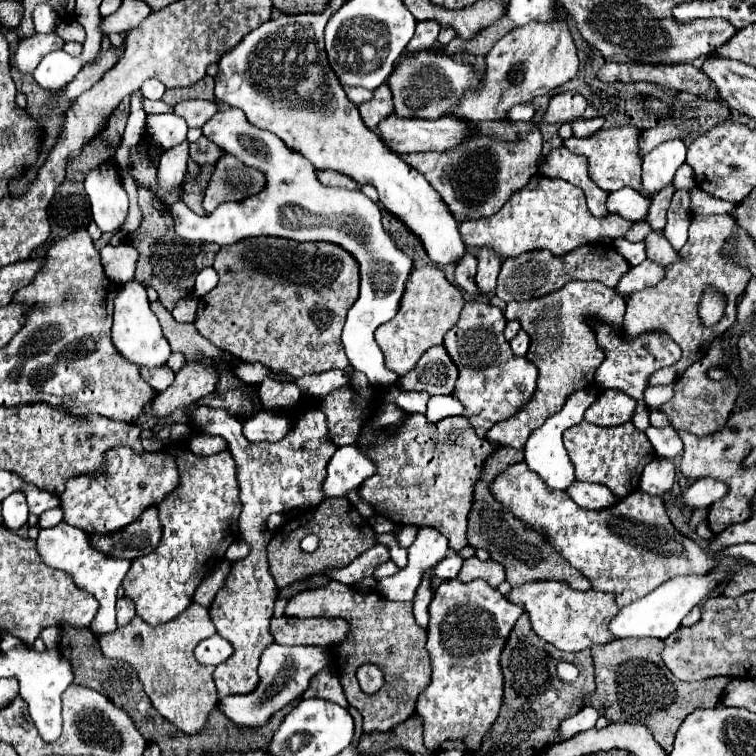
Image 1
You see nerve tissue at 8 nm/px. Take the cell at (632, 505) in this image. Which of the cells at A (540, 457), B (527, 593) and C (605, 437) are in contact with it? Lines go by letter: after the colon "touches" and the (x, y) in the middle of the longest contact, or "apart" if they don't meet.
A: touches (542, 479)
B: touches (609, 592)
C: touches (629, 492)

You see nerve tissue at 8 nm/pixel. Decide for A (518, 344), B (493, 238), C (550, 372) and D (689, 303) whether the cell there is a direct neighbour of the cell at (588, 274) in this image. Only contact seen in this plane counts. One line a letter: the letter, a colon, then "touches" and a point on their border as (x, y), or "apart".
A: apart
B: touches (556, 254)
C: touches (560, 288)
D: apart

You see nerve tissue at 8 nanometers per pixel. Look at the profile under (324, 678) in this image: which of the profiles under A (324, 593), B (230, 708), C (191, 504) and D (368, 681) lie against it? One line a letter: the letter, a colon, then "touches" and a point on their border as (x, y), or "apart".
A: touches (340, 684)
B: touches (314, 675)
C: apart
D: apart

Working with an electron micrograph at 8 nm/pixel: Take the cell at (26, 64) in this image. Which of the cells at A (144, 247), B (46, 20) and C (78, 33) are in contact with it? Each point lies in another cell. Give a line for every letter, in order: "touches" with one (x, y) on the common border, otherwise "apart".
A: apart
B: touches (45, 34)
C: touches (59, 37)

